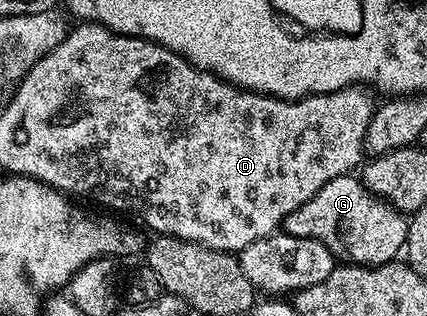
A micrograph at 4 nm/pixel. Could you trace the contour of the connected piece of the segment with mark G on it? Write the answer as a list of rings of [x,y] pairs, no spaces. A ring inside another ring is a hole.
[[[357,175],[332,178],[311,200],[288,214],[284,231],[296,238],[316,238],[332,250],[335,261],[375,268],[399,259],[406,246],[409,219],[385,200],[378,199]]]

